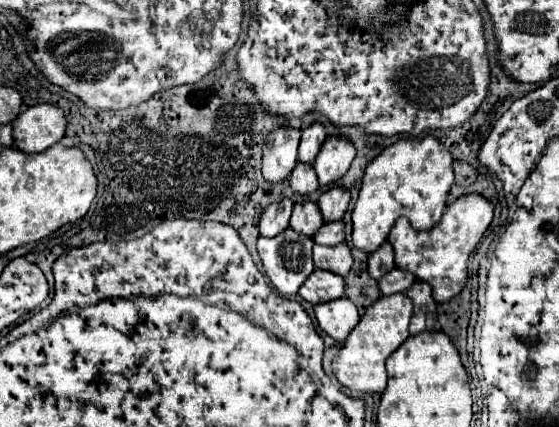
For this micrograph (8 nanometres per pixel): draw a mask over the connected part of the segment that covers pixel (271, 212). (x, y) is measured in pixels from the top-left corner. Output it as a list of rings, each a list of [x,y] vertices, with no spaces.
[[[284,199],[280,203],[272,203],[266,207],[266,211],[260,217],[260,235],[262,237],[274,237],[280,235],[290,227],[290,215],[292,215],[292,201]]]

